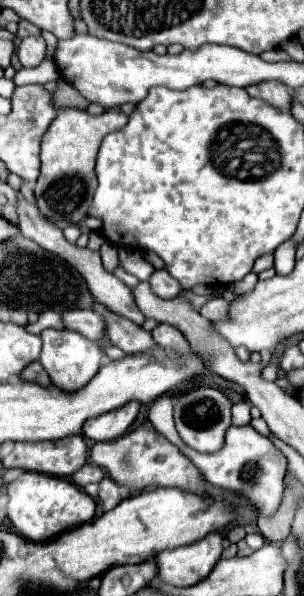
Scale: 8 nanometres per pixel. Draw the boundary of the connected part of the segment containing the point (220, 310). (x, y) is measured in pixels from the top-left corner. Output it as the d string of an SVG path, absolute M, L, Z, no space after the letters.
M211 298L199 312L209 322L217 322L217 320L225 320L227 318L227 310L229 310L229 302L225 298Z

